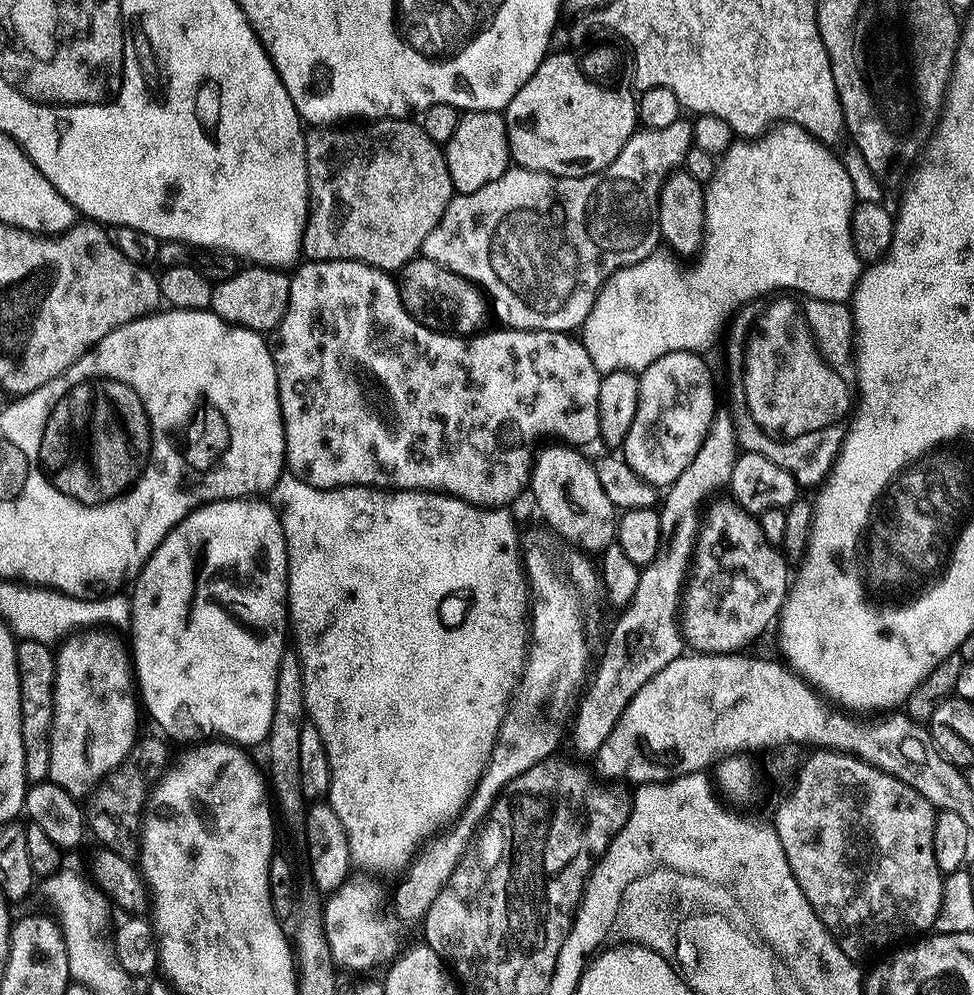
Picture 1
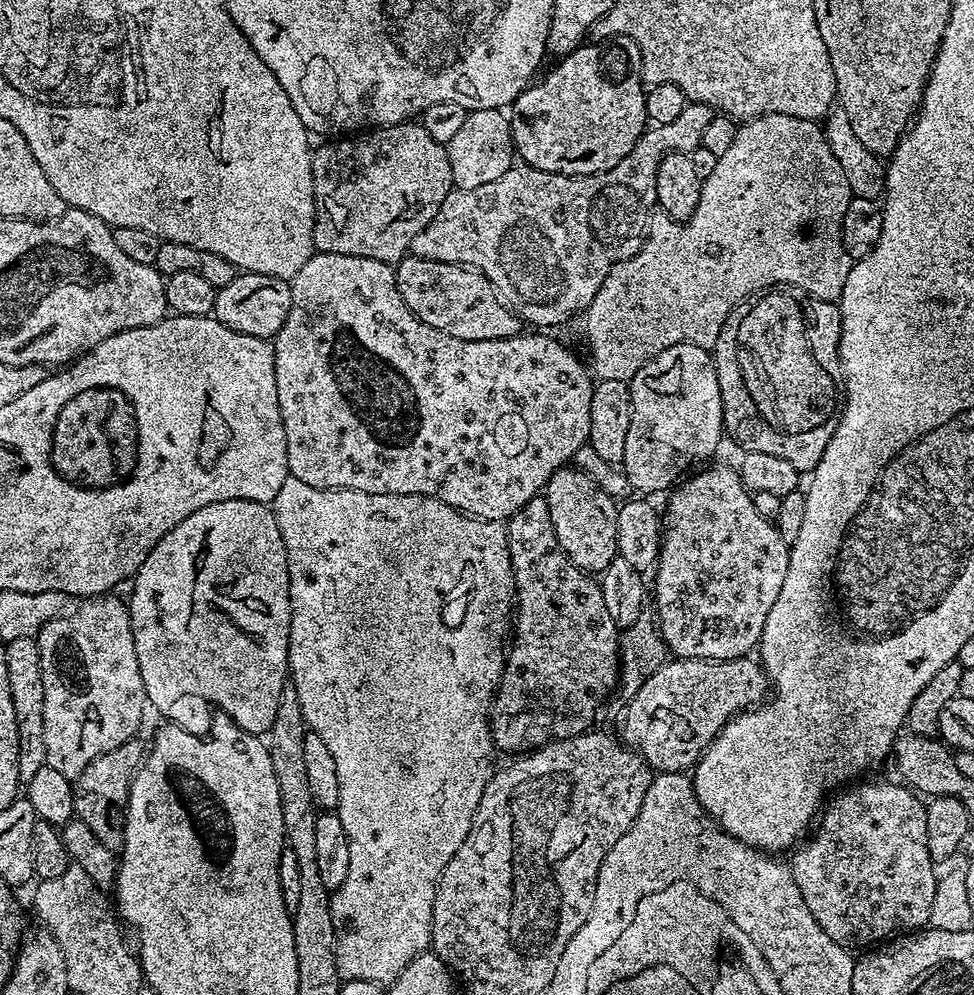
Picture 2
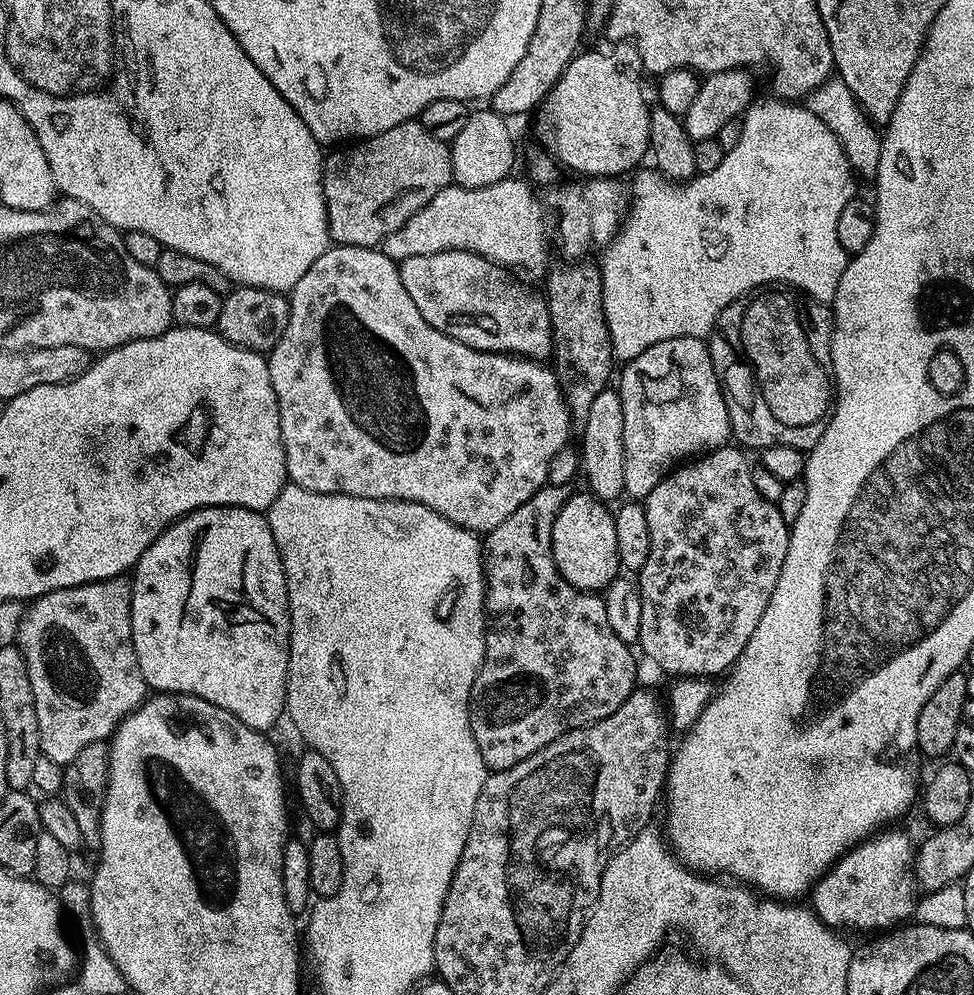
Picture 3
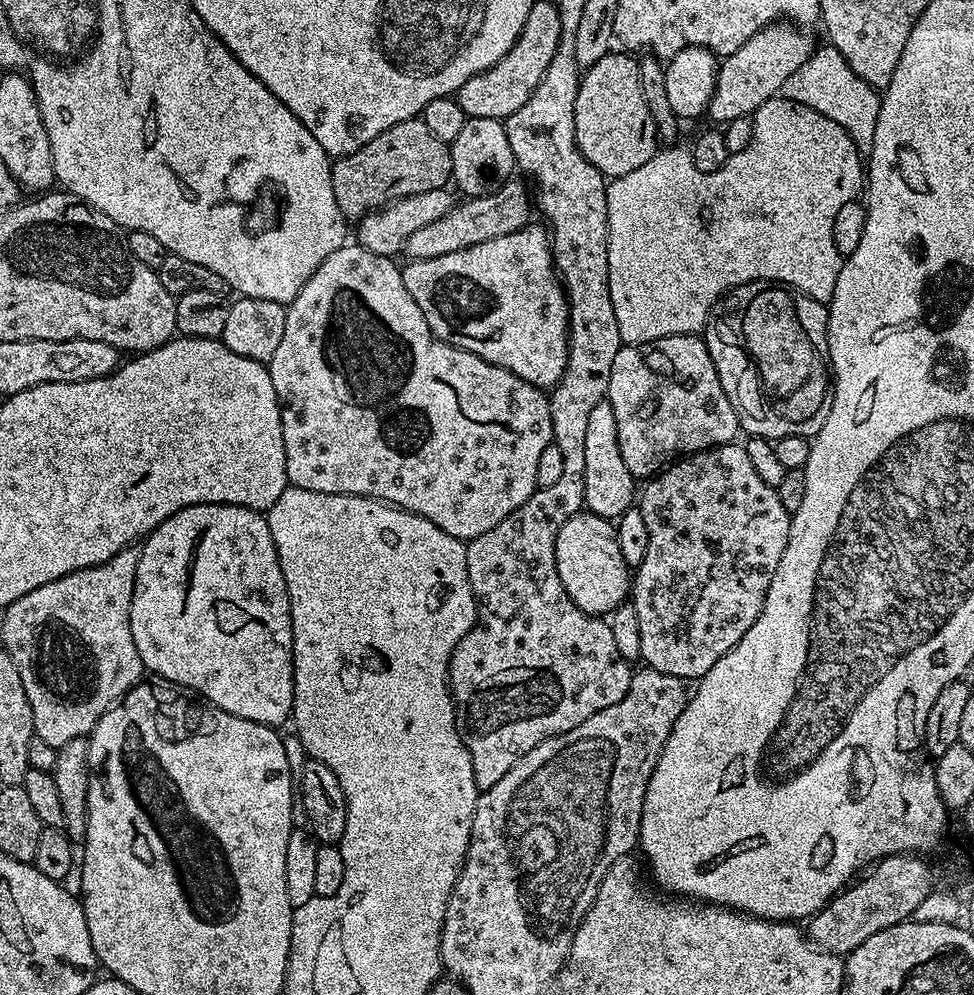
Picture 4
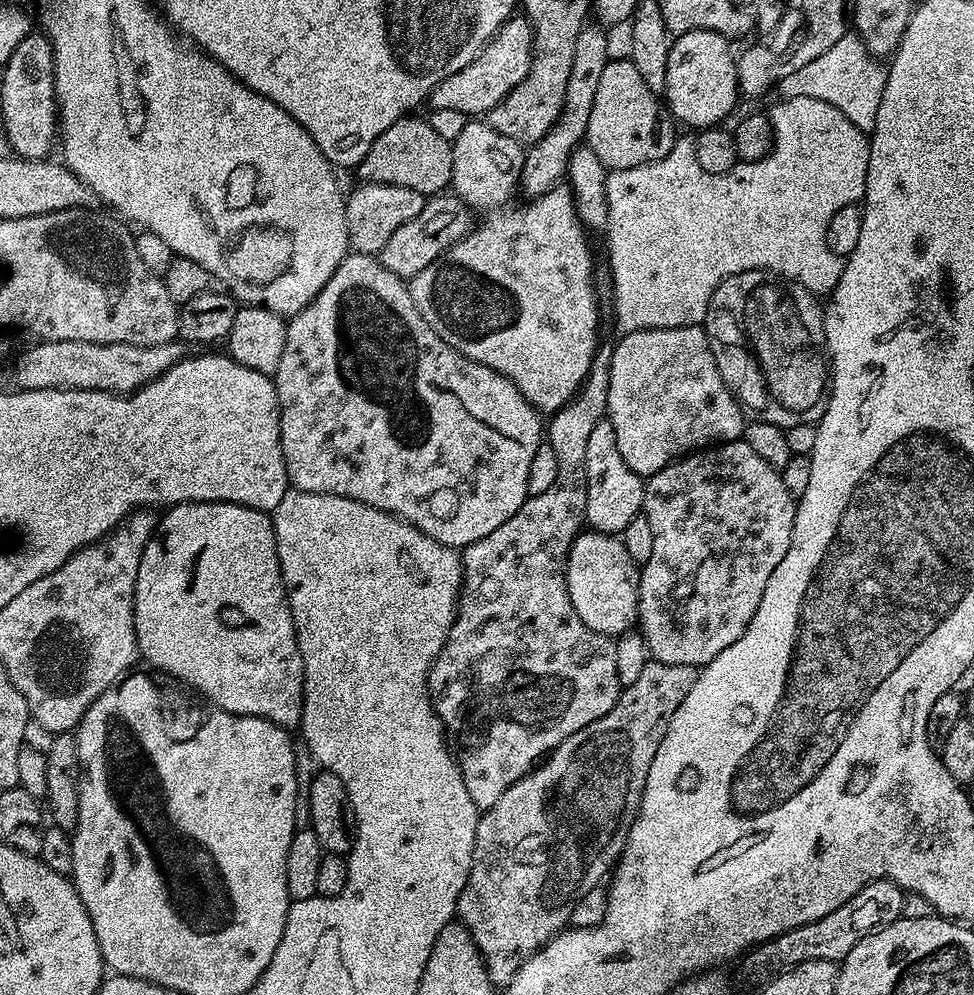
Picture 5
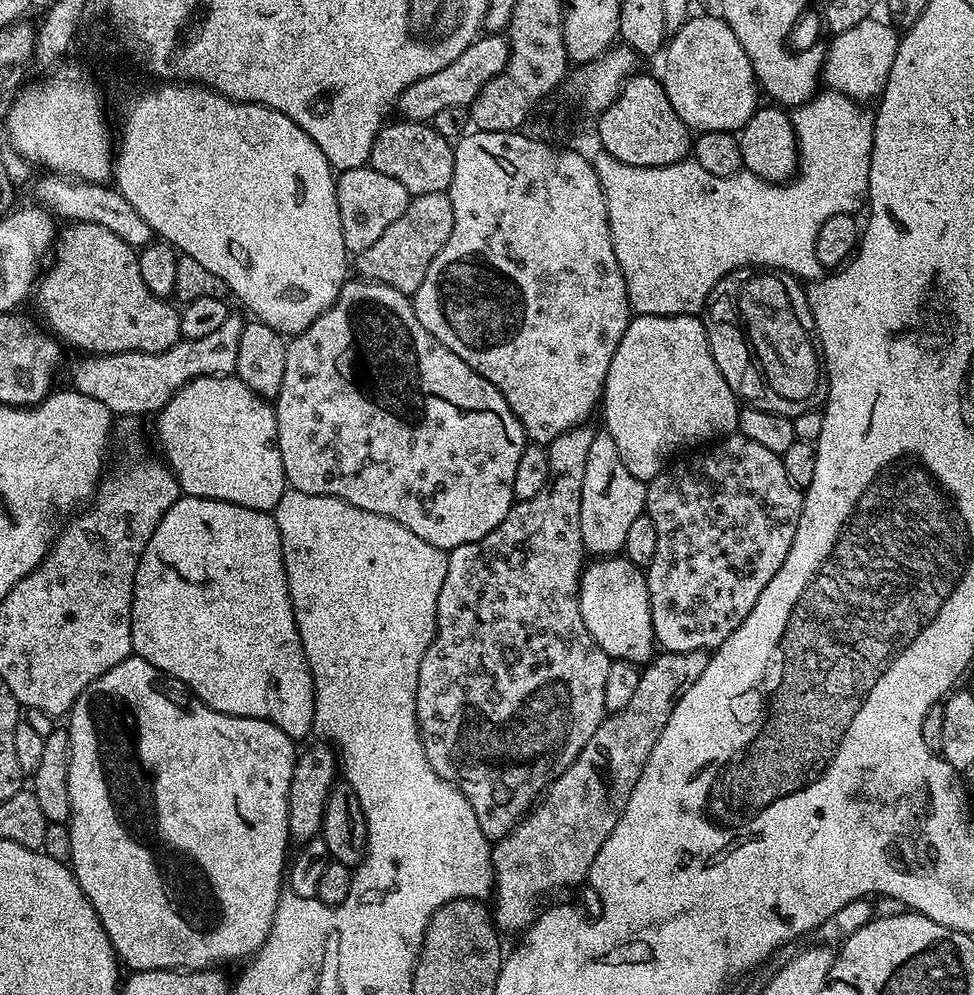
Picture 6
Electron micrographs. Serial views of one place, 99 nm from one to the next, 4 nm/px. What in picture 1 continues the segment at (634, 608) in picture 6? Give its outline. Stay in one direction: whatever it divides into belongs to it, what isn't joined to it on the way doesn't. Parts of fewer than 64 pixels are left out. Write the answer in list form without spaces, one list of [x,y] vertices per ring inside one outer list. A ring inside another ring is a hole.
[[[552,443],[534,456],[530,464],[530,495],[535,511],[557,532],[557,537],[565,536],[569,545],[590,554],[603,553],[604,547],[616,539],[618,509],[606,498],[595,463],[575,447]]]

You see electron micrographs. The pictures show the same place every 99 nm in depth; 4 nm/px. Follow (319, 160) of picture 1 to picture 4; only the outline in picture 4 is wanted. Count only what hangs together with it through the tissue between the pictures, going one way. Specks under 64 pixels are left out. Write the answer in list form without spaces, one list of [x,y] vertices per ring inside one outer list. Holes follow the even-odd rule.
[[[423,119],[407,120],[390,126],[390,130],[382,130],[378,138],[370,138],[366,146],[362,146],[354,154],[346,154],[332,160],[332,185],[334,198],[338,202],[338,210],[349,221],[358,222],[369,212],[393,200],[401,200],[410,194],[422,194],[426,190],[438,190],[452,180],[452,150],[442,143],[430,130],[426,130]]]

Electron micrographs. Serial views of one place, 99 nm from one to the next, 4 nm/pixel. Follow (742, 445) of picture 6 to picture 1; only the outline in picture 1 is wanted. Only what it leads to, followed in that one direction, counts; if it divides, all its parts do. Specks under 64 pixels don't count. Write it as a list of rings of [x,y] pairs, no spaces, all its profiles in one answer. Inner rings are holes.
[[[713,503],[707,511],[696,550],[686,593],[682,598],[682,636],[687,647],[702,654],[734,654],[756,639],[779,617],[788,598],[790,574],[789,561],[762,534],[760,521],[735,503]]]

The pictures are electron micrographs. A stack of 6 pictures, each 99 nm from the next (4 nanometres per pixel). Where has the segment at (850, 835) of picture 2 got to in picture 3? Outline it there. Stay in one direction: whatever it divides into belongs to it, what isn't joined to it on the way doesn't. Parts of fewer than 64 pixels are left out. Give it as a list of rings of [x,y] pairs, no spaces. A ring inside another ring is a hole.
[[[888,826],[883,830],[877,830],[868,837],[867,840],[861,840],[855,846],[848,849],[810,889],[810,907],[813,912],[816,913],[816,917],[820,919],[824,924],[828,925],[833,930],[841,930],[840,928],[857,928],[860,932],[872,932],[875,933],[877,930],[892,930],[897,926],[903,925],[905,921],[909,919],[915,913],[916,901],[918,899],[918,885],[916,882],[916,874],[914,871],[914,844],[912,848],[912,840],[904,832],[899,832],[896,826]]]

